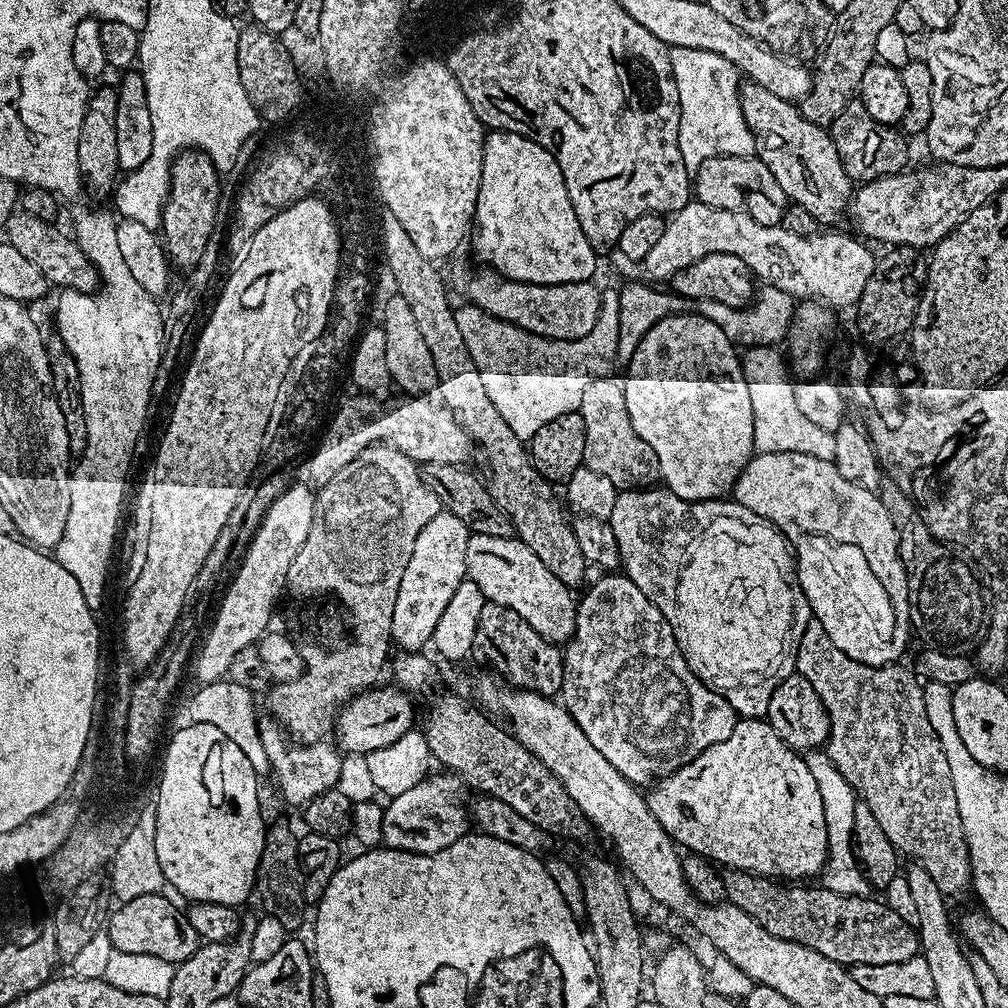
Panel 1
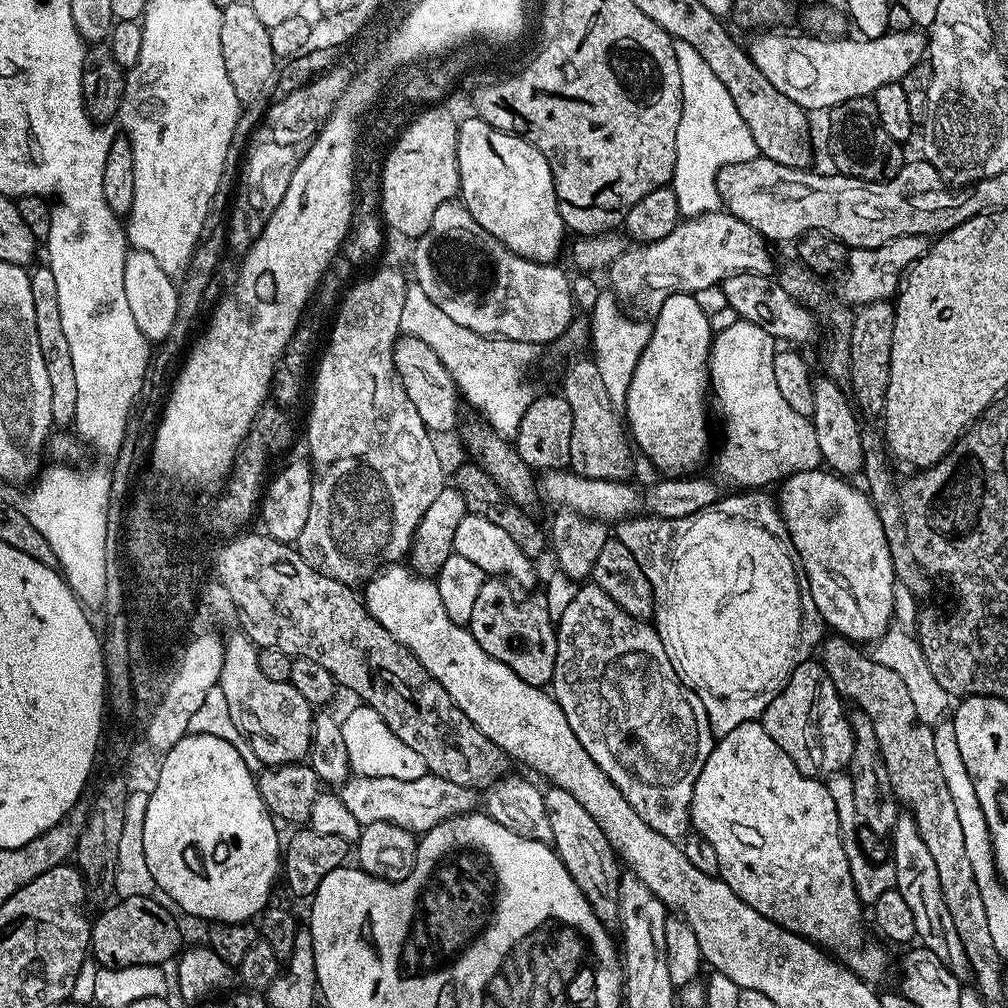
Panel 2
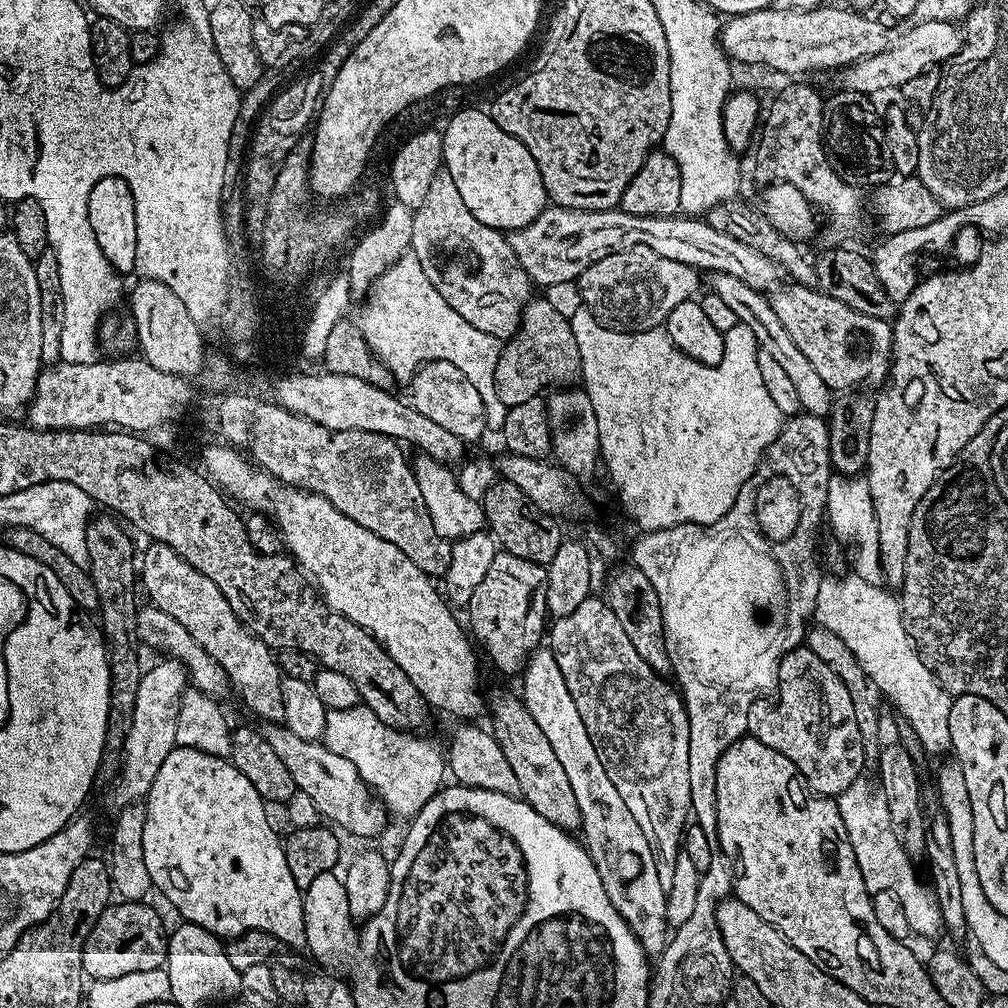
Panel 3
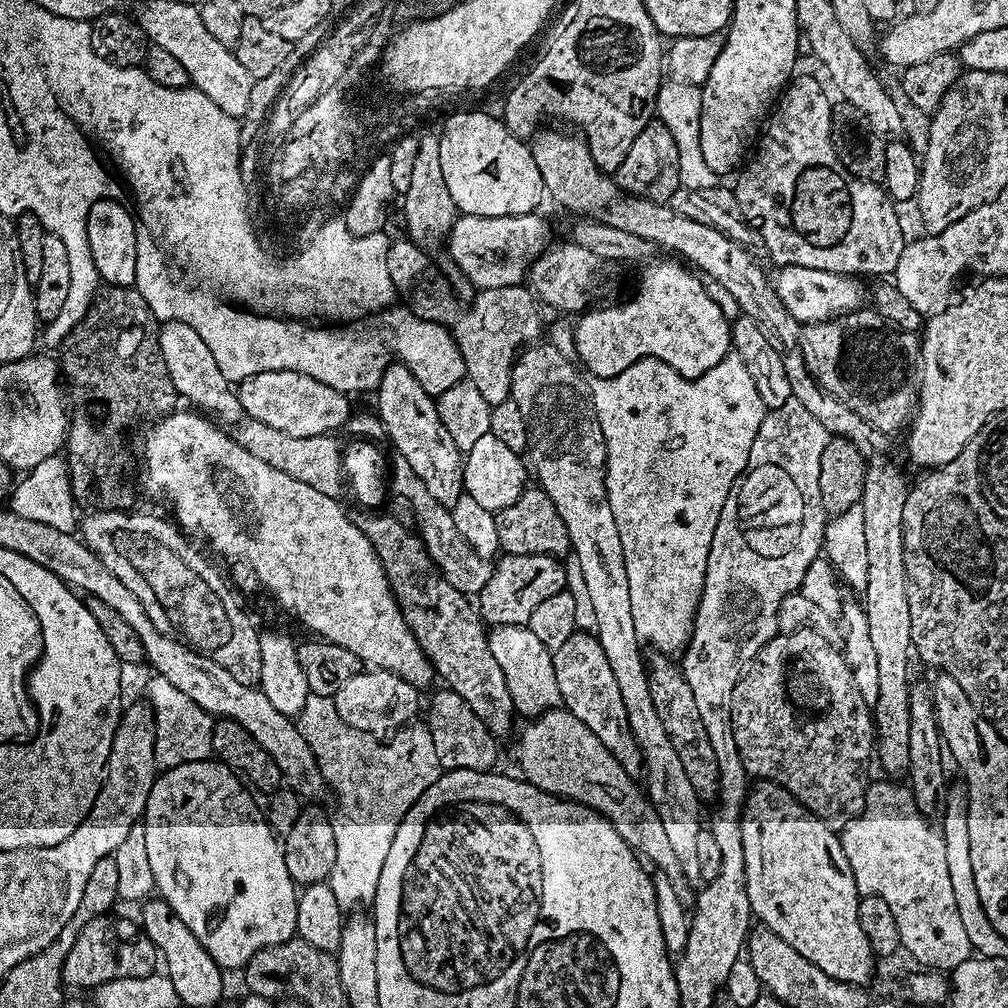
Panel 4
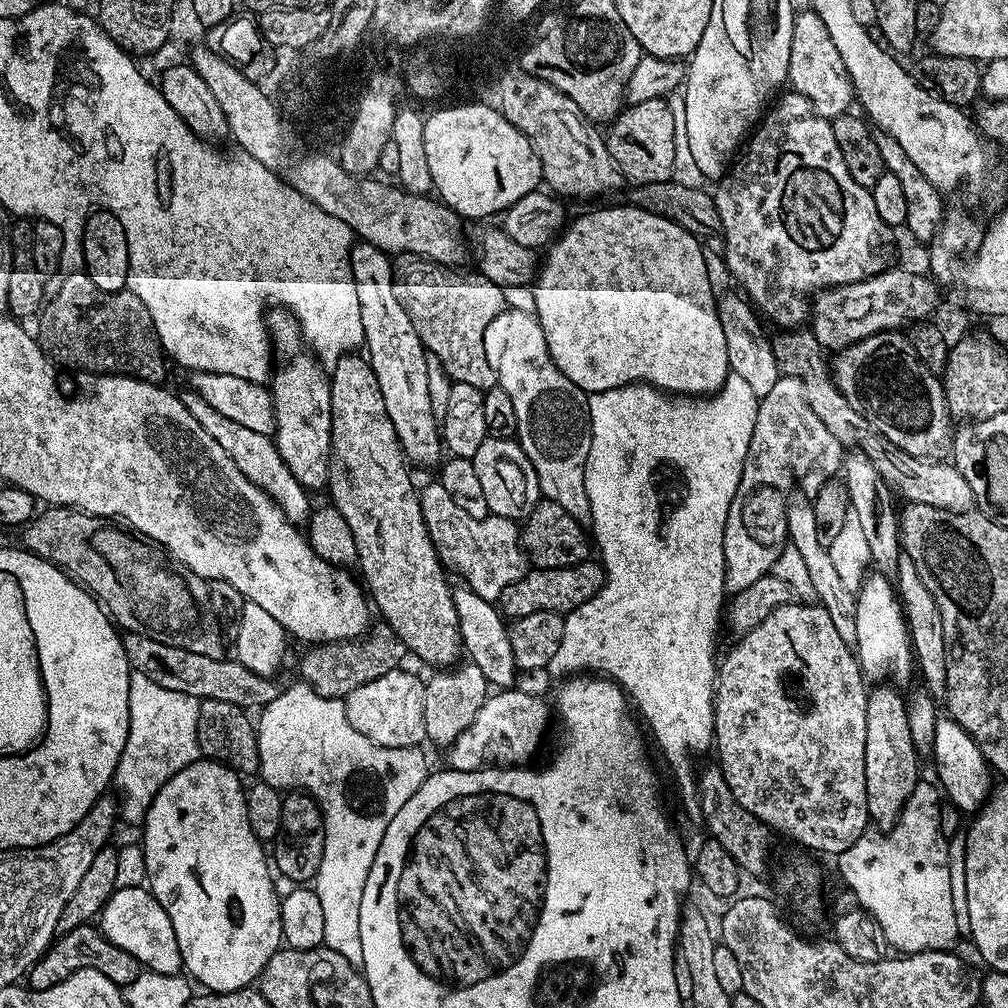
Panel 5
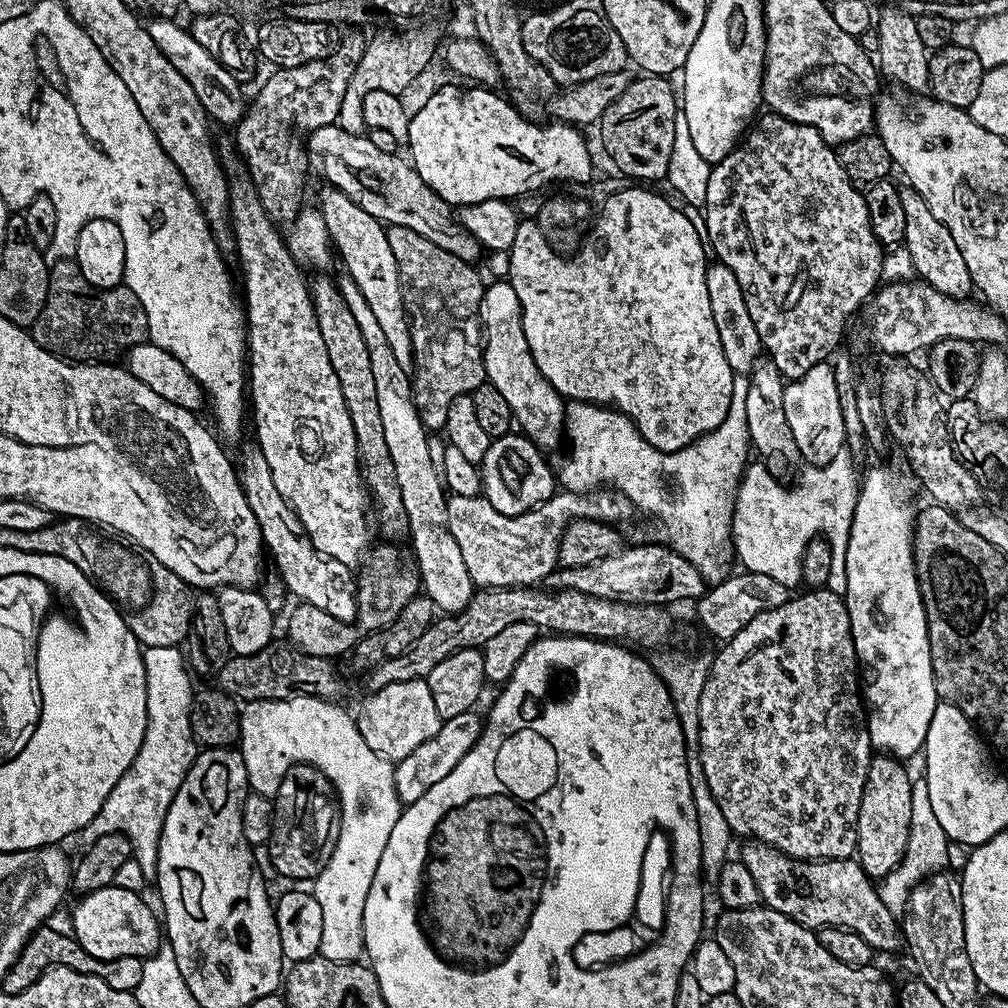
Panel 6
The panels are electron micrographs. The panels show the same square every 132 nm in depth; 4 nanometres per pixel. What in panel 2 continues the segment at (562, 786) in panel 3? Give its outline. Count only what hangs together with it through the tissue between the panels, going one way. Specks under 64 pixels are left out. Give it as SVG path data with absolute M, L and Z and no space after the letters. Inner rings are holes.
M555 786L544 792L546 814L550 814L550 834L552 844L560 860L566 866L570 878L578 882L578 890L590 902L594 914L605 926L615 925L619 918L619 882L622 864L616 855L616 849L606 838L602 826L590 818L590 810L566 790Z

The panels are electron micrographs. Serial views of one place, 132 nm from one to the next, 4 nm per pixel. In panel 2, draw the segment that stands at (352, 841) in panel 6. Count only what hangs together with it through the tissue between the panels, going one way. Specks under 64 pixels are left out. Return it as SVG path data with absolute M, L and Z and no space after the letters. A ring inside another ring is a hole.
M363 702L357 703L357 708L349 710L340 720L342 739L346 741L346 754L350 754L352 772L358 776L370 778L402 778L413 780L429 775L426 762L414 750L414 746L406 746L390 726L370 705Z

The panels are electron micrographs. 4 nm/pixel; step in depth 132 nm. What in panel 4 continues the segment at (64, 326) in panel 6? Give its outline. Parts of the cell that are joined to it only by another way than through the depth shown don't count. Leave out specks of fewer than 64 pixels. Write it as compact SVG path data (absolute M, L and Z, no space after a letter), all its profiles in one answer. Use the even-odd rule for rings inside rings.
M101 286L92 308L104 308L104 312L93 311L78 322L59 349L58 363L67 379L81 380L85 390L108 408L102 424L96 426L86 416L69 419L66 467L77 501L85 500L92 510L128 510L133 504L132 488L123 476L130 462L125 432L138 422L154 422L171 413L177 407L178 393L162 358L158 321L136 287Z

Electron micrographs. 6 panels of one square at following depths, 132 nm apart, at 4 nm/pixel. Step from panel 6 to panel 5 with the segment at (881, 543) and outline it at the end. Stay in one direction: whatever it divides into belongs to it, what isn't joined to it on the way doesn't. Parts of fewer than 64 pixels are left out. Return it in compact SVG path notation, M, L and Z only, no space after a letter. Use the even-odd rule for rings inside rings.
M872 574L864 580L856 597L856 642L854 655L860 662L860 671L869 681L880 682L884 675L893 676L896 680L904 680L914 672L914 655L910 643L910 635L902 605L898 599L897 589L893 581L879 574Z

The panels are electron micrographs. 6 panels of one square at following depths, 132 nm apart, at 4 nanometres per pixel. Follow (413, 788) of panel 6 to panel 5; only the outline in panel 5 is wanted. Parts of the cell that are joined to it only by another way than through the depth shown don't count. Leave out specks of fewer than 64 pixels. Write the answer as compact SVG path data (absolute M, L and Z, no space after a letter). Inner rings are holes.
M519 688L501 689L491 693L484 704L474 714L474 722L458 734L458 738L446 749L448 755L447 767L453 772L476 772L480 768L517 767L527 765L538 748L538 742L543 738L548 722L552 719L551 707L538 696Z

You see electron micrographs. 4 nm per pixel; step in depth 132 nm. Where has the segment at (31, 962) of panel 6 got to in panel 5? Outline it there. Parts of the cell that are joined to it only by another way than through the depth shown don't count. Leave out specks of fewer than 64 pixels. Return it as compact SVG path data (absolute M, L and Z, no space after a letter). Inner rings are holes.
M87 923L53 939L43 956L28 969L26 984L33 992L41 992L83 968L98 970L98 974L106 974L110 982L121 986L134 982L134 978L138 978L142 971L141 962L138 958L134 958L134 954L126 954L122 946L114 946L114 942L103 936L99 927Z

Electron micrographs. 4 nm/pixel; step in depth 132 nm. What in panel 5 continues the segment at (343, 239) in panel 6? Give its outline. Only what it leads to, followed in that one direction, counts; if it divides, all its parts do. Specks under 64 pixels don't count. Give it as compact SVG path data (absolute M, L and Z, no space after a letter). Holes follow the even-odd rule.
M353 243L352 277L358 290L358 306L362 310L364 344L368 348L366 356L378 378L382 402L386 402L386 414L390 414L390 422L394 422L405 457L413 465L435 469L442 460L442 428L430 406L426 370L429 353L418 338L418 330L414 330L414 322L410 322L410 314L406 314L398 298L394 264L388 260L391 260L389 253L373 244Z

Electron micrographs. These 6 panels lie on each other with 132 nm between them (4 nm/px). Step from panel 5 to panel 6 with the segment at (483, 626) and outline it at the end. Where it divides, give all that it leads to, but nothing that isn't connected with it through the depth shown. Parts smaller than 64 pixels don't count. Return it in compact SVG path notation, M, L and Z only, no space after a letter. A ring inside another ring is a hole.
M343 268L337 272L336 285L346 306L357 319L366 350L369 351L370 370L373 371L378 408L381 411L382 434L385 435L386 448L394 465L398 488L402 492L403 509L406 510L408 520L408 538L412 540L412 556L419 570L423 593L431 598L441 613L456 615L469 605L475 596L476 587L470 578L466 562L463 561L462 550L450 533L448 494L444 485L438 481L431 463L430 434L427 434L427 425L421 422L420 411L412 392L411 375L401 366L398 358L394 357L378 318L371 313L353 276Z

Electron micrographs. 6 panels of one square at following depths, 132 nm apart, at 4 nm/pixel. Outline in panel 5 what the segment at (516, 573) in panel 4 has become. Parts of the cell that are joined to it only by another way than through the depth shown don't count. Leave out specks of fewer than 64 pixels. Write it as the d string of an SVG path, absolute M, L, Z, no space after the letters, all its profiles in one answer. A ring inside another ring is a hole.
M596 562L575 564L569 568L533 567L525 571L524 576L518 578L518 582L506 586L506 590L498 601L498 607L501 613L508 618L519 618L535 612L567 614L578 606L582 606L582 602L594 598L594 594L598 594L605 579L603 567Z

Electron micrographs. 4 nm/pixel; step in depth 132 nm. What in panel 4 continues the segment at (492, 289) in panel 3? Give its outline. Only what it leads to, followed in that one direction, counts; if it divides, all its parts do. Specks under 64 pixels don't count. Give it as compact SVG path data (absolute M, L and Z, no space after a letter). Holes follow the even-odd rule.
M435 131L421 135L418 139L418 155L414 158L414 171L410 173L410 187L403 192L402 200L407 235L414 243L424 246L427 240L443 241L451 232L458 209L454 198L450 198L450 190L446 190L446 178L442 178L440 138Z

